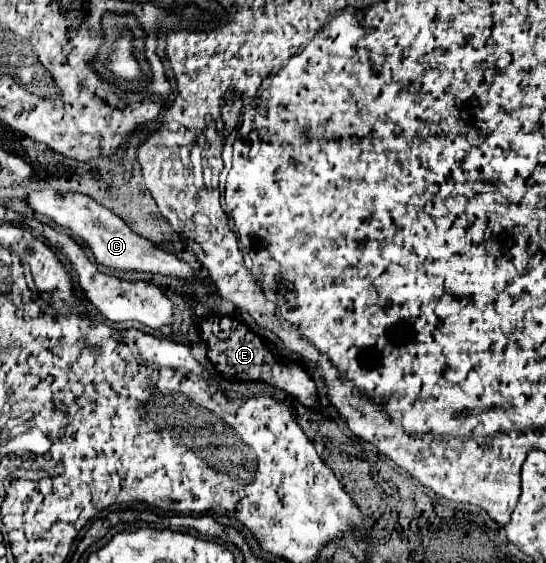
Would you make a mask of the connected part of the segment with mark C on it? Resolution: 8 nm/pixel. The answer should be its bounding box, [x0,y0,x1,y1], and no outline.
[28,190,194,282]

